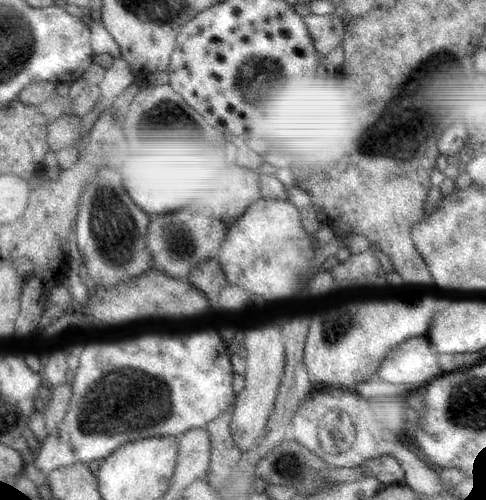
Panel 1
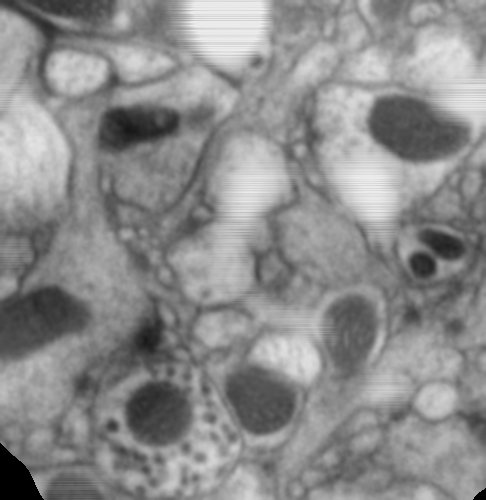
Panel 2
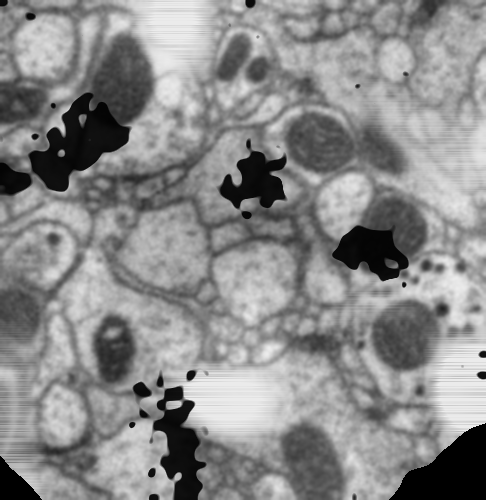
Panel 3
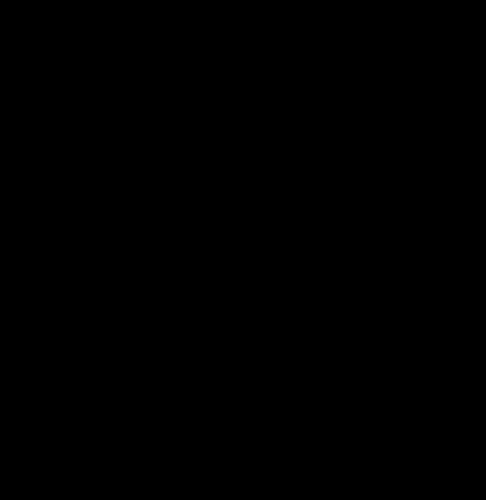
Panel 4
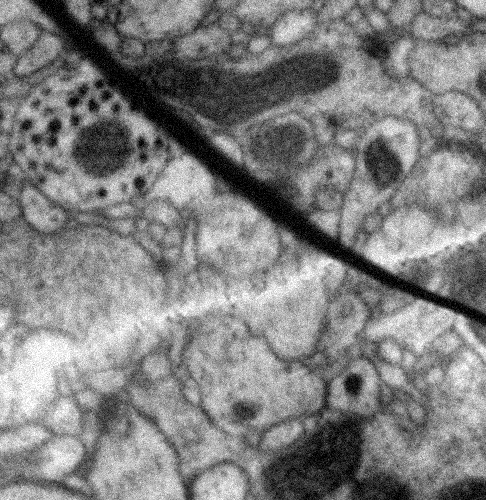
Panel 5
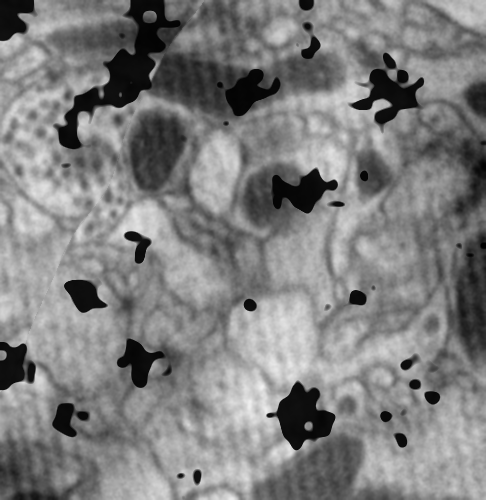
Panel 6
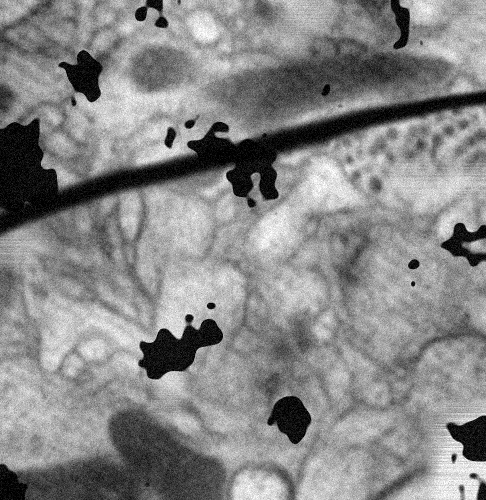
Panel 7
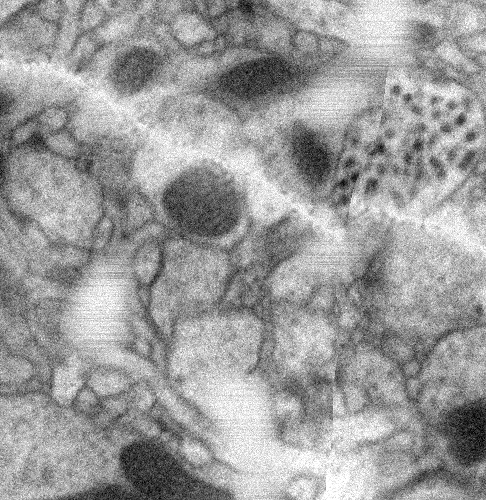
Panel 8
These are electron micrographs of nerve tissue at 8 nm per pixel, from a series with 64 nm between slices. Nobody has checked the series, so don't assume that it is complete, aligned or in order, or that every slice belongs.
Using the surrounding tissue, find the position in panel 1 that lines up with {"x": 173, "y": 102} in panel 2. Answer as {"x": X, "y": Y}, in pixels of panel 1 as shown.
{"x": 363, "y": 334}

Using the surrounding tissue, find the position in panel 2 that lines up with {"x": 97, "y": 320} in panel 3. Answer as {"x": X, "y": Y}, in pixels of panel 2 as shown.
{"x": 173, "y": 105}

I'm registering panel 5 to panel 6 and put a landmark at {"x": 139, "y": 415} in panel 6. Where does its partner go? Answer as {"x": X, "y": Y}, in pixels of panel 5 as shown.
{"x": 147, "y": 391}

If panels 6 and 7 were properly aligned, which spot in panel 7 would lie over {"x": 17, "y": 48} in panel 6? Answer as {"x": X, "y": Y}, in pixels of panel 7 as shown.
{"x": 482, "y": 79}

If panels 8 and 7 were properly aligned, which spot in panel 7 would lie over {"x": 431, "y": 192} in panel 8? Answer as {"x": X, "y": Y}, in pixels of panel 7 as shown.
{"x": 434, "y": 195}

